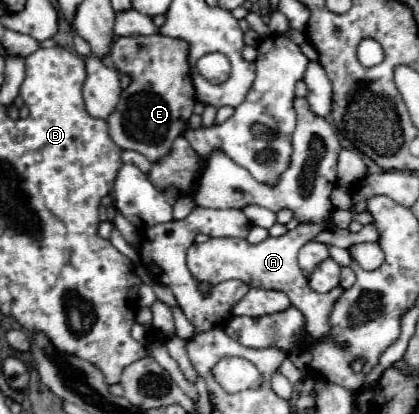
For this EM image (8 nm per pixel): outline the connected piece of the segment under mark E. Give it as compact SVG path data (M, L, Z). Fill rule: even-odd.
M140 35L140 37L118 37L110 57L122 73L132 77L130 87L122 91L122 99L118 103L118 109L108 117L110 125L110 137L116 145L122 149L132 149L148 157L150 161L158 161L164 157L174 139L188 127L188 119L194 113L194 103L196 103L196 91L192 87L192 77L190 77L190 67L188 67L188 43L182 39L172 39L166 35Z

